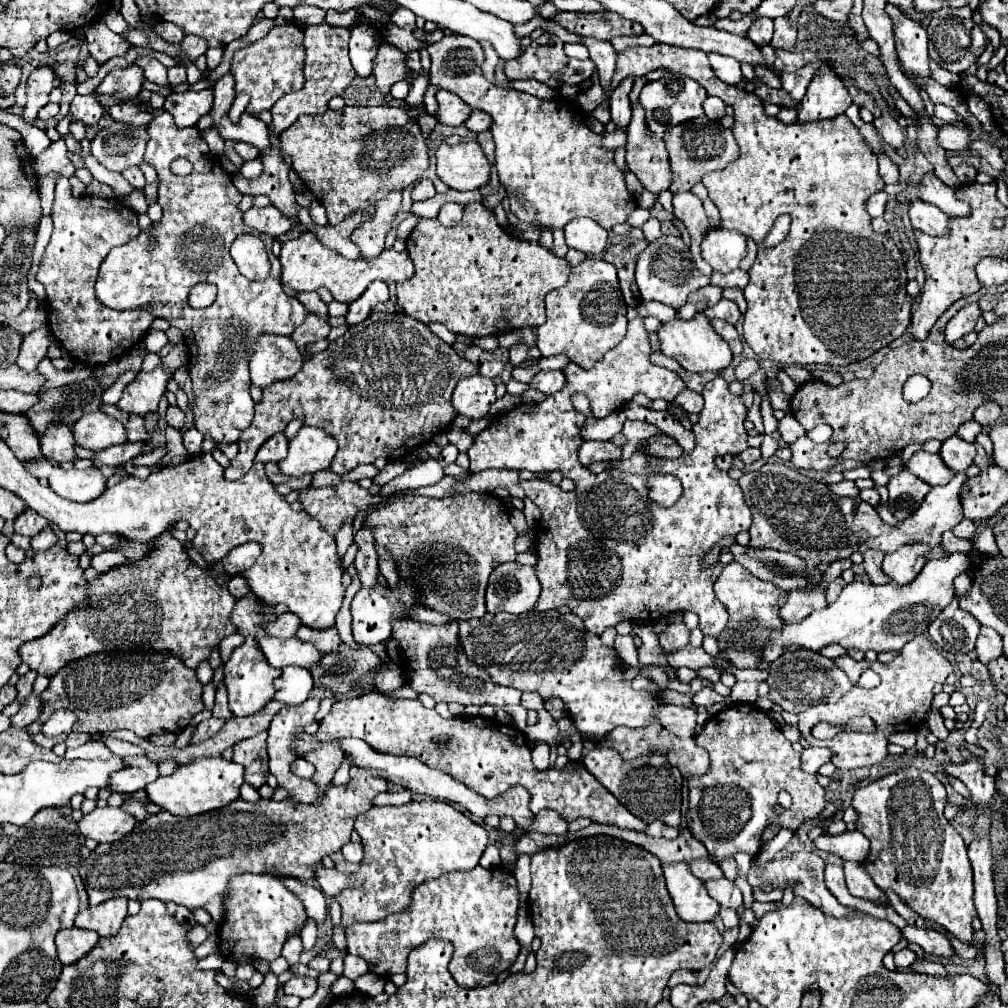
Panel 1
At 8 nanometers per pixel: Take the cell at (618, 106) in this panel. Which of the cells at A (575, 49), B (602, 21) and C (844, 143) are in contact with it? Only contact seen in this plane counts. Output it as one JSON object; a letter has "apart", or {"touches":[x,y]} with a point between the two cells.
{"A":"apart","B":"apart","C":{"touches":[623,79]}}

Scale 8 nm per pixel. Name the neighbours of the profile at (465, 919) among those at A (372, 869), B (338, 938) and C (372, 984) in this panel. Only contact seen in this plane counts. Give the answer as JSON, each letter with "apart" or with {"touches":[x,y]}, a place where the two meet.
{"A":{"touches":[410,895]},"B":{"touches":[345,939]},"C":{"touches":[378,974]}}

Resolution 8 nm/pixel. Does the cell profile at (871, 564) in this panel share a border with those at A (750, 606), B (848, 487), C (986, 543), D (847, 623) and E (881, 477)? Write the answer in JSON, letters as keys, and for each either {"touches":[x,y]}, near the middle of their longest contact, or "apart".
{"A":"apart","B":"apart","C":"apart","D":{"touches":[880,584]},"E":"apart"}

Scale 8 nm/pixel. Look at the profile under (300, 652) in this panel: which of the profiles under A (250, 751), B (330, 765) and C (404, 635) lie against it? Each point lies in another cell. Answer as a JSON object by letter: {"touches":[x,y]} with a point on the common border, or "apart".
{"A":"apart","B":"apart","C":"apart"}

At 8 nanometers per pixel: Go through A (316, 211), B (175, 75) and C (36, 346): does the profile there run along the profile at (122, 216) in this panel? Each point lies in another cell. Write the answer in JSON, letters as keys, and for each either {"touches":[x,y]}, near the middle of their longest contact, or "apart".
{"A":"apart","B":"apart","C":{"touches":[50,331]}}

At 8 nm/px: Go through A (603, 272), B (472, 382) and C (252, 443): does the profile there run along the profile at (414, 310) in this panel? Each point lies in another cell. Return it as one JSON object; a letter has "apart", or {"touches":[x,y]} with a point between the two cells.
{"A":{"touches":[546,294]},"B":"apart","C":{"touches":[413,316]}}

